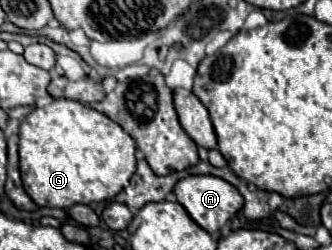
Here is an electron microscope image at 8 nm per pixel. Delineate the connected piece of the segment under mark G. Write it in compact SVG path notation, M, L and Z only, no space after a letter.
M55 99L45 107L35 107L19 127L19 165L27 195L41 207L69 209L77 203L109 201L129 185L135 173L135 141L107 115L71 99Z

